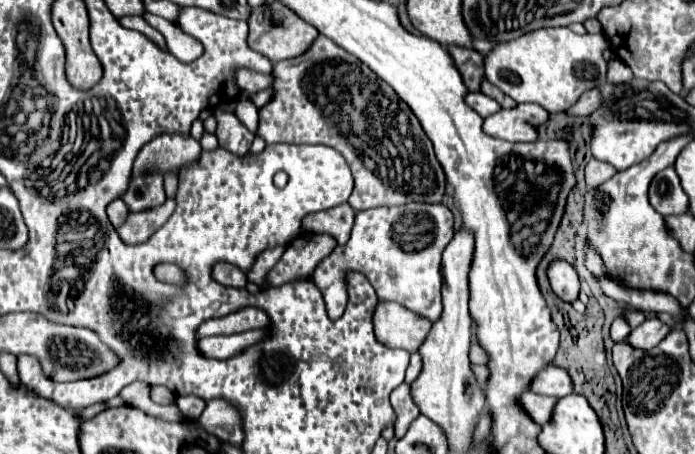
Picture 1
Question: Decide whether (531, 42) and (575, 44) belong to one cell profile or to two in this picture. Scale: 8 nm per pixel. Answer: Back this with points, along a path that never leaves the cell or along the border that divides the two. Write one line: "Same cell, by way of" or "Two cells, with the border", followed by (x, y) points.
Same cell, by way of (554, 50)

